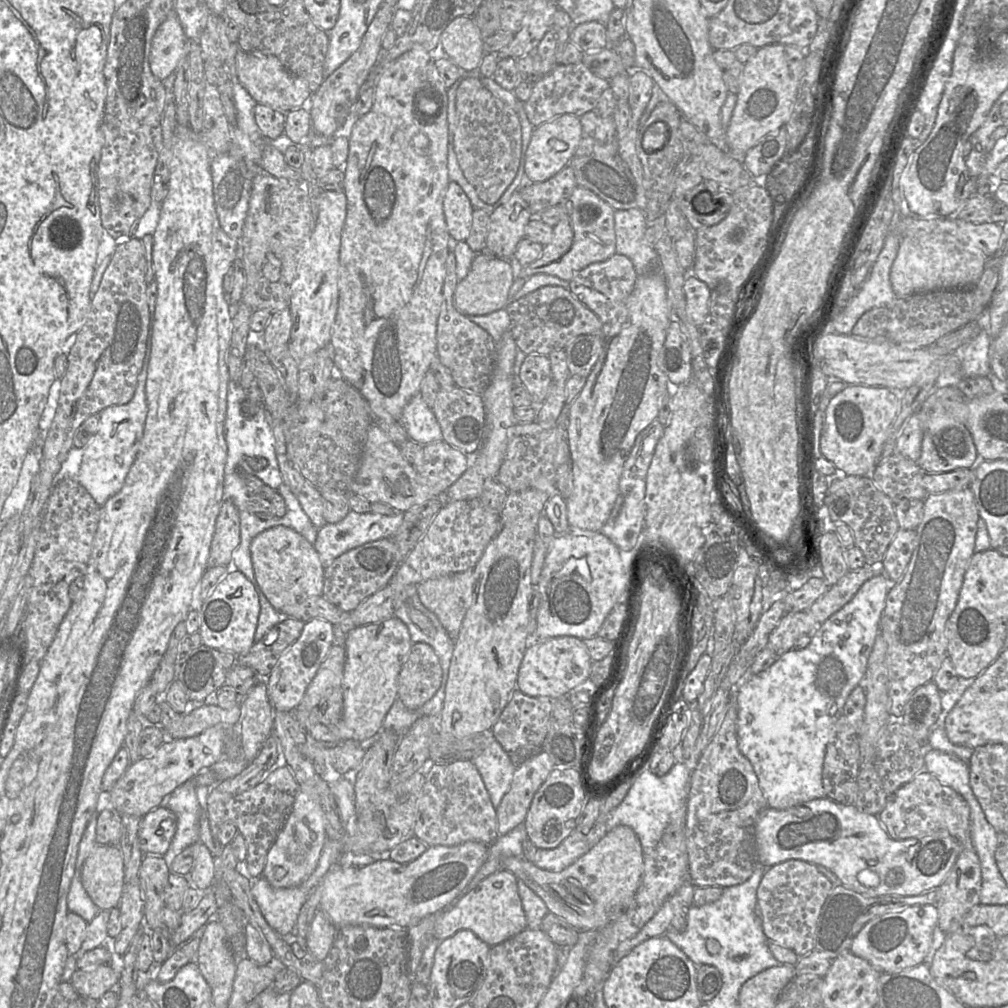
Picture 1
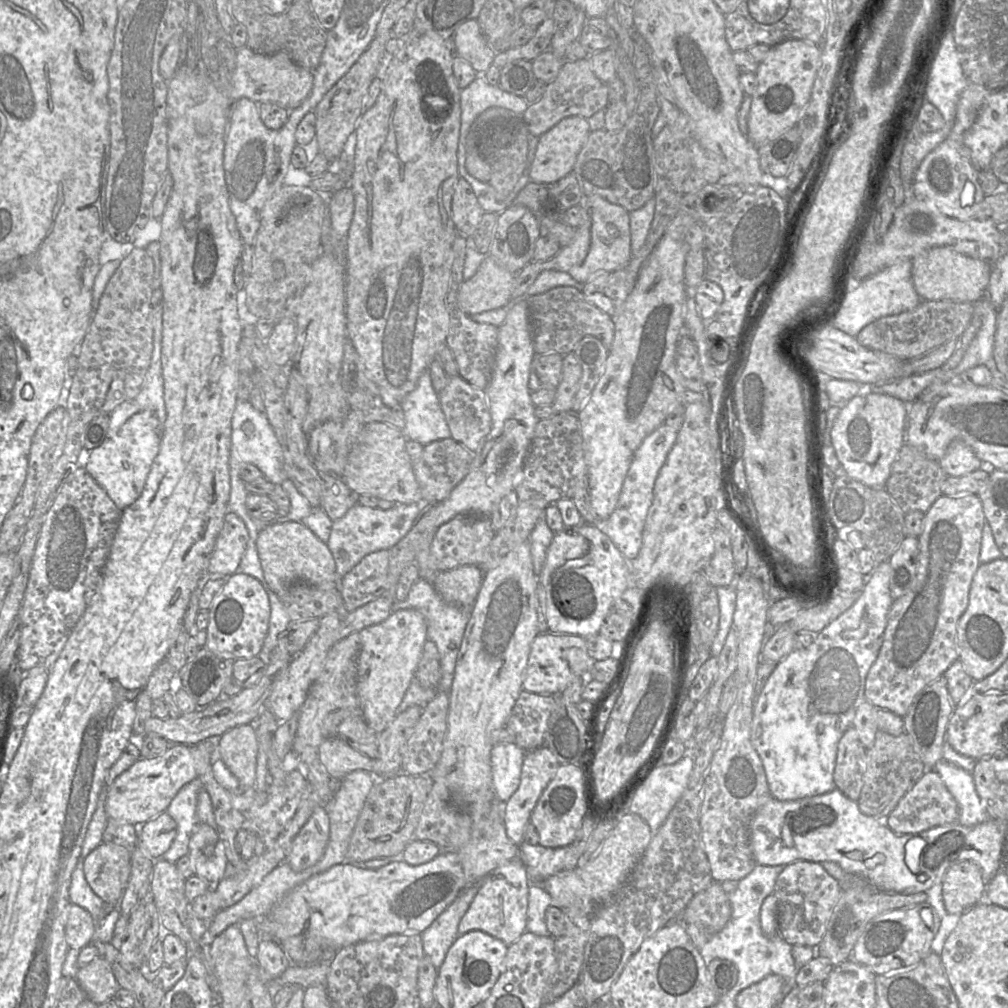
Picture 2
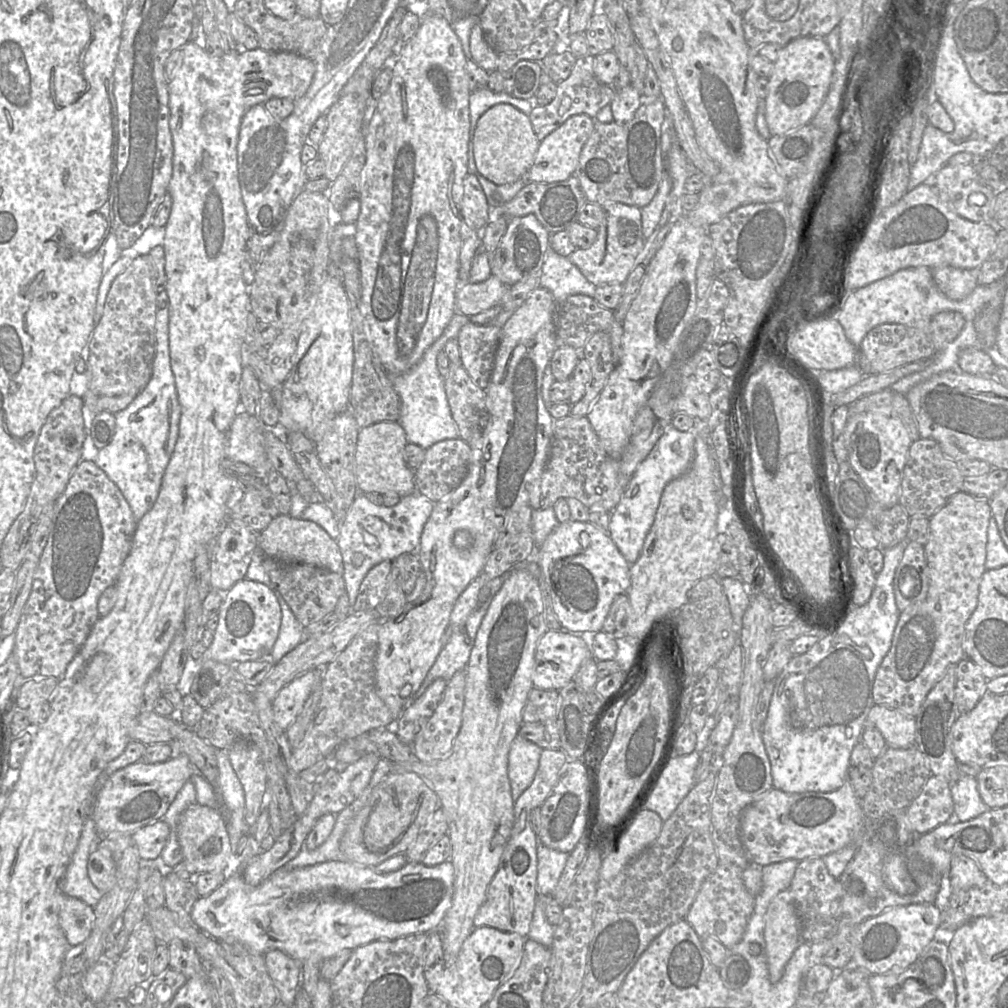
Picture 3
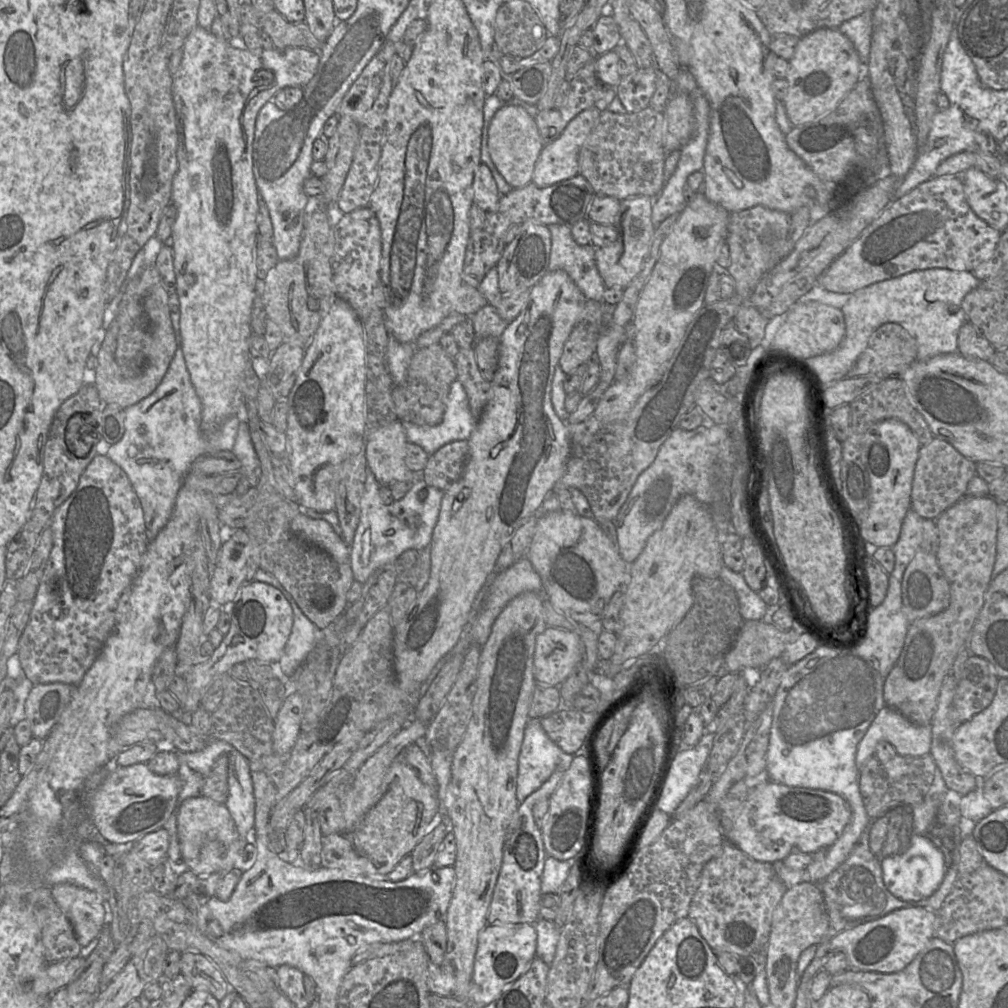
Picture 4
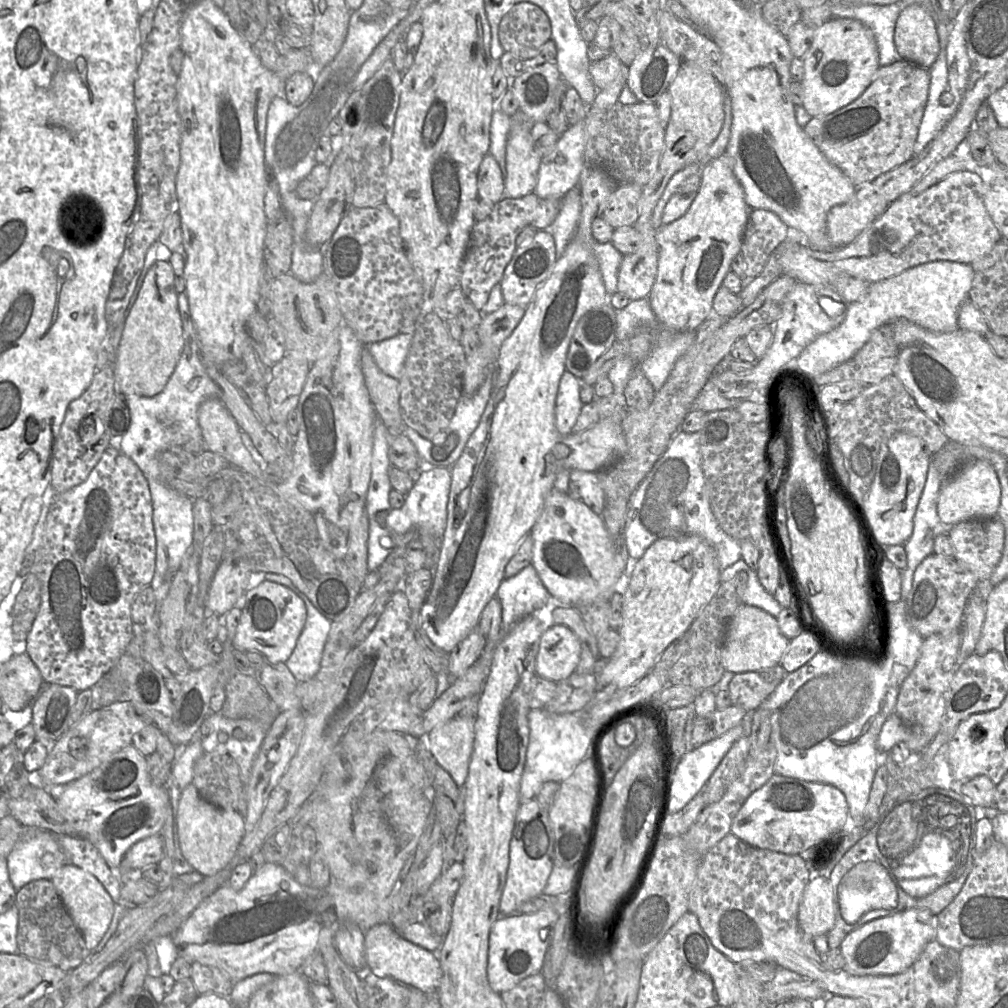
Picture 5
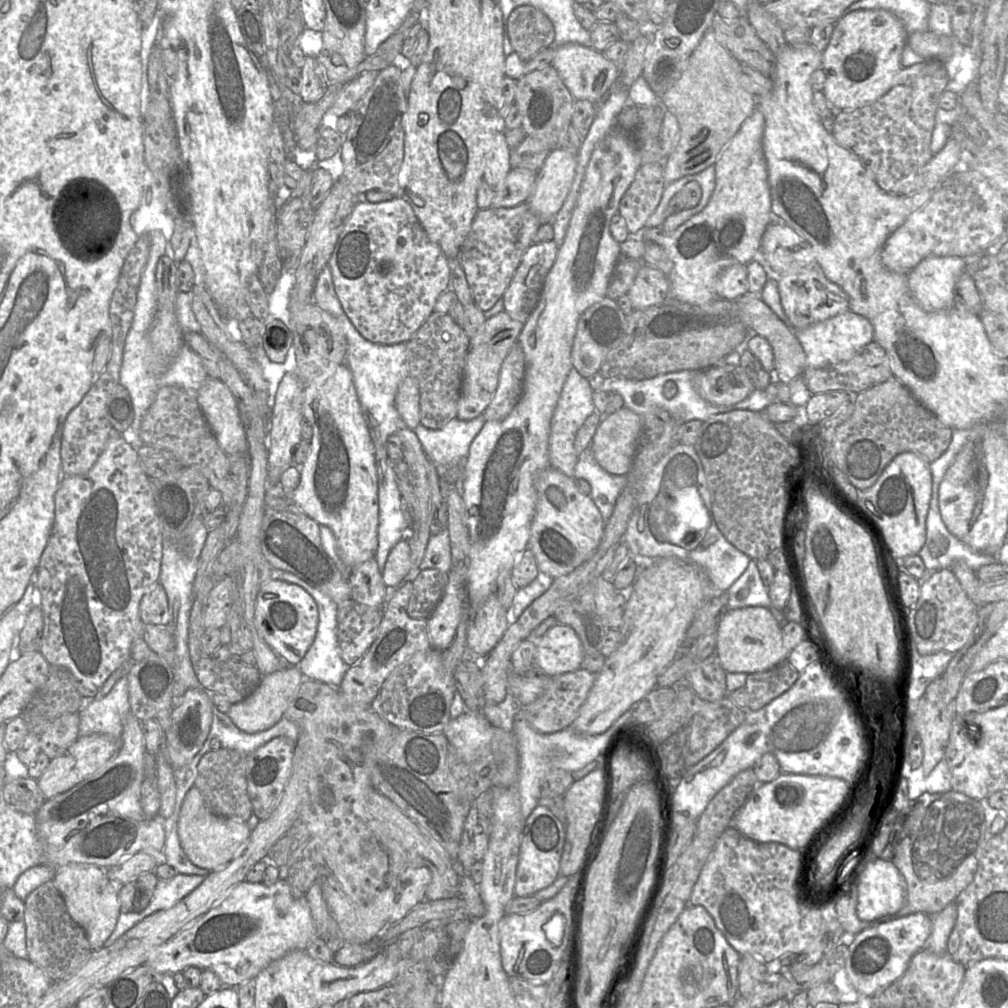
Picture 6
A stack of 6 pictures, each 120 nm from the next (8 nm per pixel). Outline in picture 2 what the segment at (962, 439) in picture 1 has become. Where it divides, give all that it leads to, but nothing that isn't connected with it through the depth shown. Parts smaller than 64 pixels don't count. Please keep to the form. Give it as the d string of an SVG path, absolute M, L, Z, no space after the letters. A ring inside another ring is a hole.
M962 440L952 441L939 464L948 476L963 476L981 468L982 461Z

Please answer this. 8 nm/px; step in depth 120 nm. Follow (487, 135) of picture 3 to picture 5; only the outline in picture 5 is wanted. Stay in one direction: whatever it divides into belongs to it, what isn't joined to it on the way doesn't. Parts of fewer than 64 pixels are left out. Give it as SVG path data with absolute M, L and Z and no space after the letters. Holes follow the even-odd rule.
M516 123L511 128L506 147L504 198L521 198L535 190L542 157L534 149L530 125Z

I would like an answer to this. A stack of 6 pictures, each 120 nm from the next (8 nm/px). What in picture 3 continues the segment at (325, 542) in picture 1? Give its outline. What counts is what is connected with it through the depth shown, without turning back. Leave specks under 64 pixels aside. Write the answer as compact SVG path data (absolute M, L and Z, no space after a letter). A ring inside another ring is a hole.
M418 491L401 497L398 504L392 507L375 505L366 494L359 493L345 518L340 522L340 534L336 539L342 554L344 565L342 576L350 608L354 606L360 585L371 568L383 561L394 561L405 553L417 553L423 528L434 505Z

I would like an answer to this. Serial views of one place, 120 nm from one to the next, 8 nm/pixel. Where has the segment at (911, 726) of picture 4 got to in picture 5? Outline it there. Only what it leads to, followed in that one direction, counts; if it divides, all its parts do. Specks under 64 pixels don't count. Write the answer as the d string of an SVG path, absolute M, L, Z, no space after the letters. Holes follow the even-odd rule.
M894 712L884 722L877 739L877 748L881 754L887 754L899 742L904 742L913 753L922 752L928 745L914 734Z

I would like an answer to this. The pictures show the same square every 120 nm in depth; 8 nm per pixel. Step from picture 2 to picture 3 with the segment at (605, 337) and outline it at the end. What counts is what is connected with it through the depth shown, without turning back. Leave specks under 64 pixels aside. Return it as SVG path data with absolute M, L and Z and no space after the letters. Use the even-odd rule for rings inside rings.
M574 294L568 296L562 302L557 302L553 322L558 346L570 346L579 351L593 334L599 331L607 332L610 336L614 365L618 364L622 354L622 323L615 318L612 310L601 306L593 297L584 294Z

